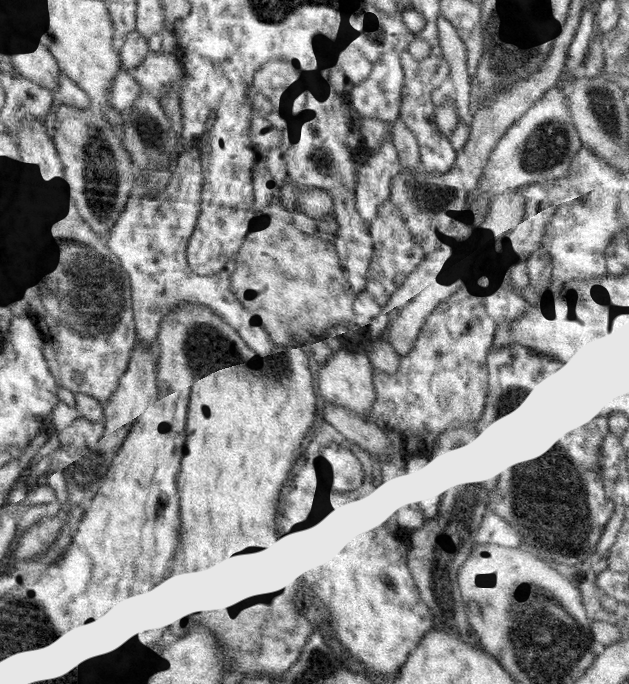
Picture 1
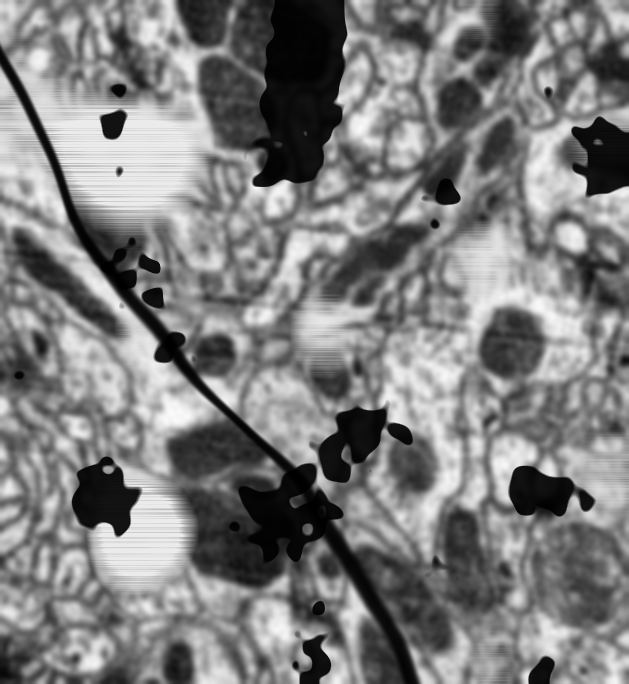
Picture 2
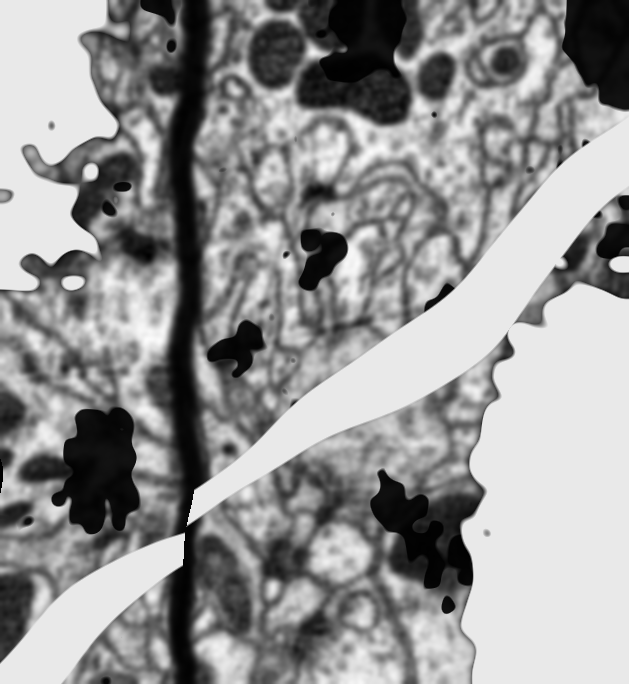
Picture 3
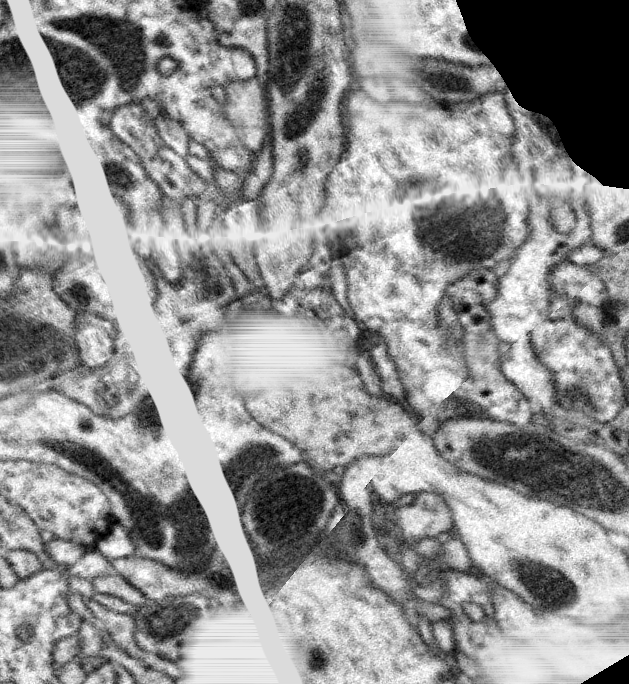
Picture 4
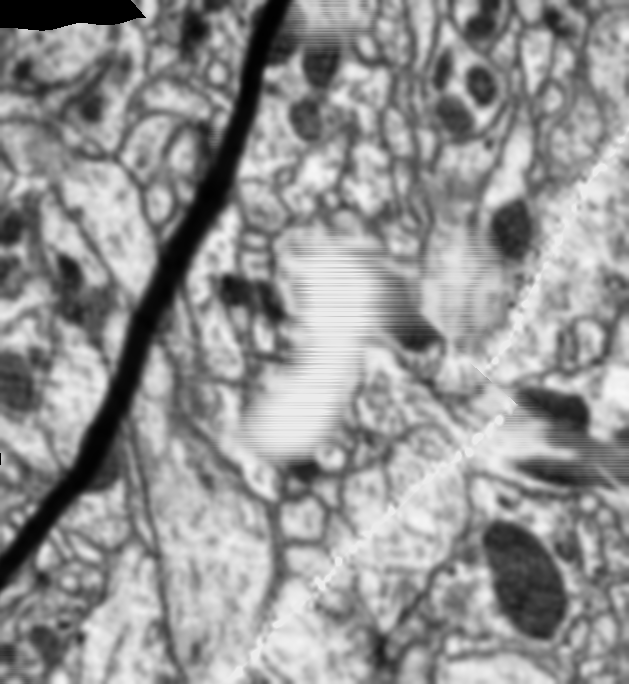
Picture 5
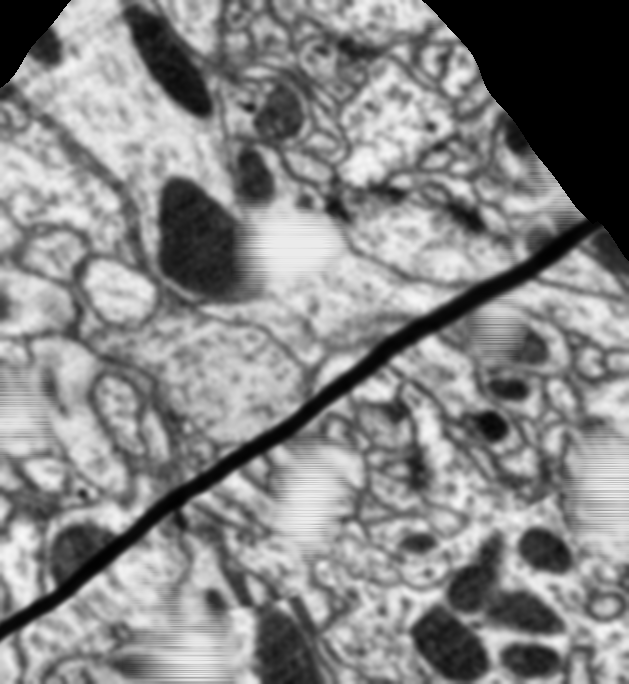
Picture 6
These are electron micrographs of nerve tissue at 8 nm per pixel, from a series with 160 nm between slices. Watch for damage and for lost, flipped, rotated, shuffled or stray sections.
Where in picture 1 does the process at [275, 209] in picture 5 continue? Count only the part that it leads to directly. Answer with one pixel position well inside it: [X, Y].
[279, 80]

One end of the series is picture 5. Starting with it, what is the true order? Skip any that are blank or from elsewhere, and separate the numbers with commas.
5, 1, 3, 6, 4, 2

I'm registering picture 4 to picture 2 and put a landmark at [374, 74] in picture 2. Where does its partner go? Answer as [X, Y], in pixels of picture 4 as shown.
[169, 61]

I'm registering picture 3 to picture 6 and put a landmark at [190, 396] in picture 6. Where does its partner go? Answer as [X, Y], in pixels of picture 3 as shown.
[316, 467]

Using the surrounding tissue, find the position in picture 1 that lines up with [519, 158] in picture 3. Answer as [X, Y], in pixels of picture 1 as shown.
[150, 60]

